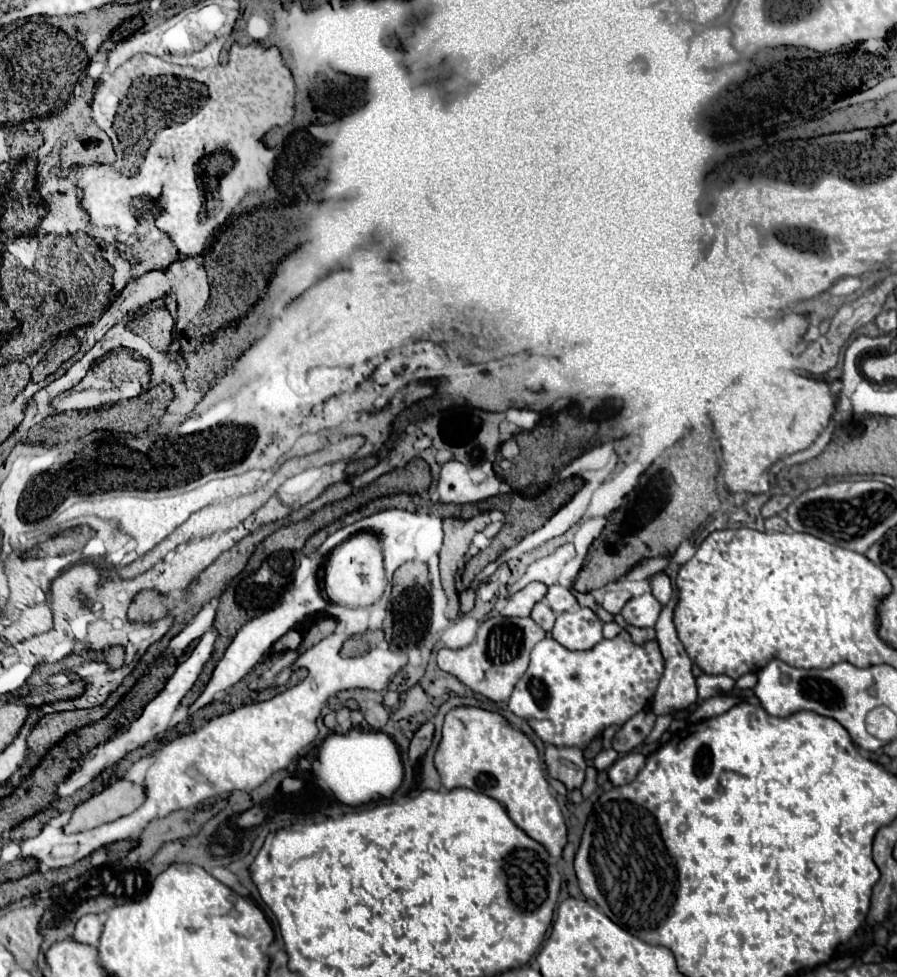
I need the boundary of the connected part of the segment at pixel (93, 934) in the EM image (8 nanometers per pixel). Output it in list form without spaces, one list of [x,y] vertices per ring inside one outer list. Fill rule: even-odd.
[[[86,915],[78,921],[78,925],[72,933],[72,939],[78,941],[78,943],[96,947],[98,939],[100,939],[100,931],[102,931],[102,923],[98,921],[98,917],[96,915]]]

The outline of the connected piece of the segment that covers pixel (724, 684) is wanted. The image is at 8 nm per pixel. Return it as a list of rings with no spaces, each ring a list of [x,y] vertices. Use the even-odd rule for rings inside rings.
[[[700,675],[696,685],[698,685],[698,697],[710,699],[720,693],[730,693],[736,687],[736,681],[726,675]]]

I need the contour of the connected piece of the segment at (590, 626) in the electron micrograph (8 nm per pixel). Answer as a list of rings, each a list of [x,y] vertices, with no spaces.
[[[588,607],[566,611],[556,619],[552,639],[570,651],[592,649],[598,641],[602,641],[602,621]]]

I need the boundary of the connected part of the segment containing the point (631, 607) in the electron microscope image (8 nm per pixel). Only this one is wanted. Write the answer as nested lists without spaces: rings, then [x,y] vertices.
[[[644,593],[642,597],[632,597],[622,607],[622,617],[628,625],[634,627],[654,627],[658,615],[662,611],[662,605],[656,601],[652,593]]]

